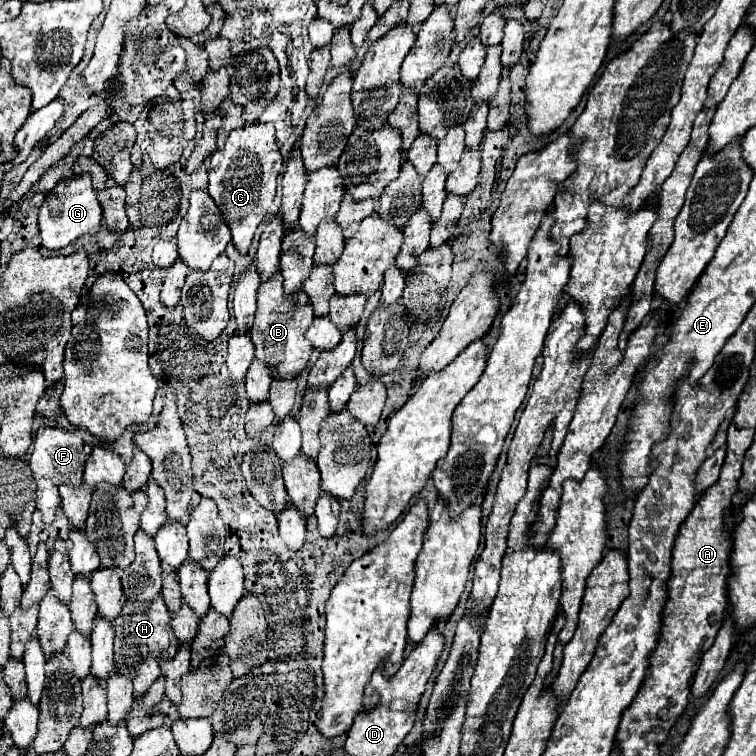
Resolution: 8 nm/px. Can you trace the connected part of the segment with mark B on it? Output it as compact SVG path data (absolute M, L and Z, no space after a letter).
M274 274L270 282L262 282L258 290L258 310L254 318L254 326L250 330L250 338L256 348L256 360L264 362L272 372L272 378L278 380L294 380L308 364L312 346L306 342L304 332L310 328L314 314L310 310L310 300L304 290L298 294L286 296L282 292L282 276Z

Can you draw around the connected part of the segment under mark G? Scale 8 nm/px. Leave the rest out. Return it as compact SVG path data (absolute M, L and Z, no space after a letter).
M74 176L70 184L60 182L54 190L50 190L44 198L44 204L38 214L38 226L42 244L48 250L62 250L74 240L78 240L82 234L92 234L102 224L102 206L96 200L96 190L92 188L90 176Z

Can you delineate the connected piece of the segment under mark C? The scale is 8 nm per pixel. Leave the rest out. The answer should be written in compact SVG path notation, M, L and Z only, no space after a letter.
M246 124L230 132L224 148L210 158L208 194L216 202L232 232L232 244L240 254L246 254L256 228L264 222L276 196L276 178L282 170L282 156L276 146L272 124Z

